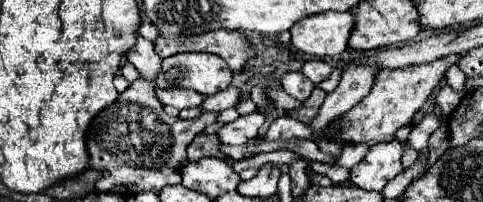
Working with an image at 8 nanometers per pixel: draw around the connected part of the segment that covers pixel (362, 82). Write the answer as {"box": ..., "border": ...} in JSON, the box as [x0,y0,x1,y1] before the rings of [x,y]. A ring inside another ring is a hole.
{"box":[310,63,380,131],"border":[[[366,63],[348,65],[342,73],[340,85],[336,87],[336,91],[328,93],[318,117],[314,119],[314,123],[310,127],[314,131],[324,131],[332,119],[344,115],[356,103],[360,103],[362,97],[366,97],[366,93],[370,93],[378,71],[380,69],[374,69],[374,65],[366,65]]]}

